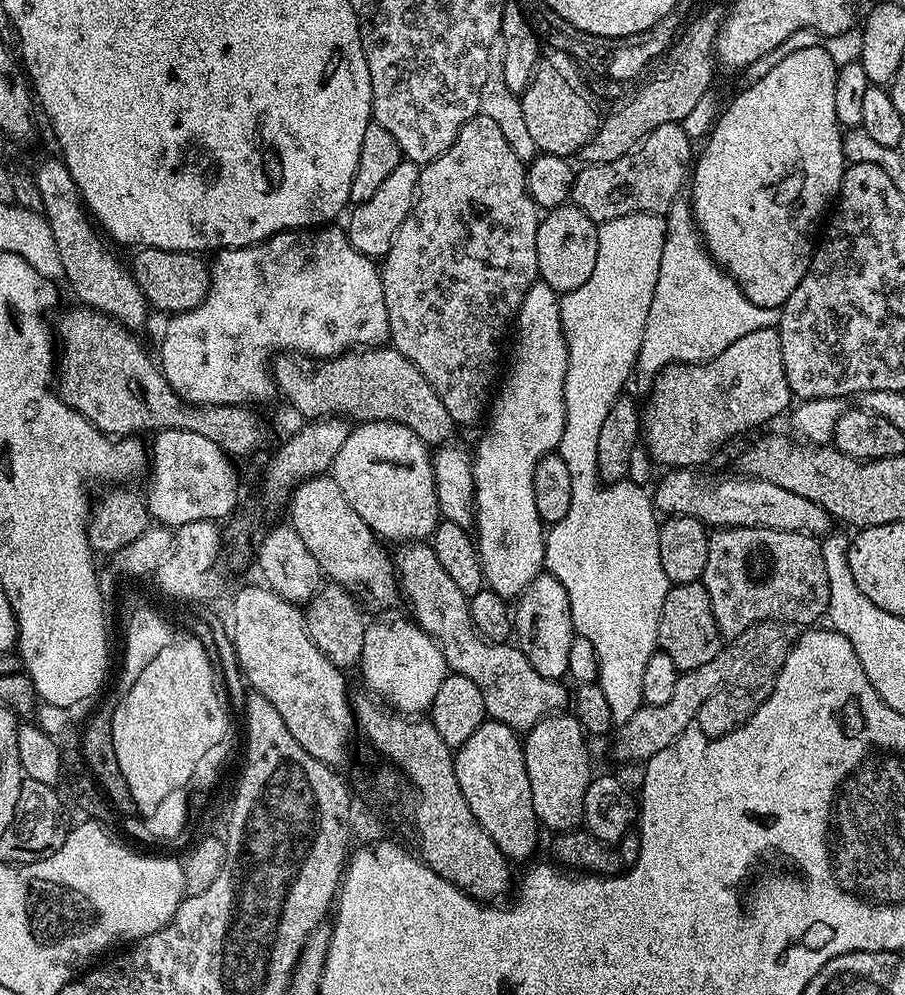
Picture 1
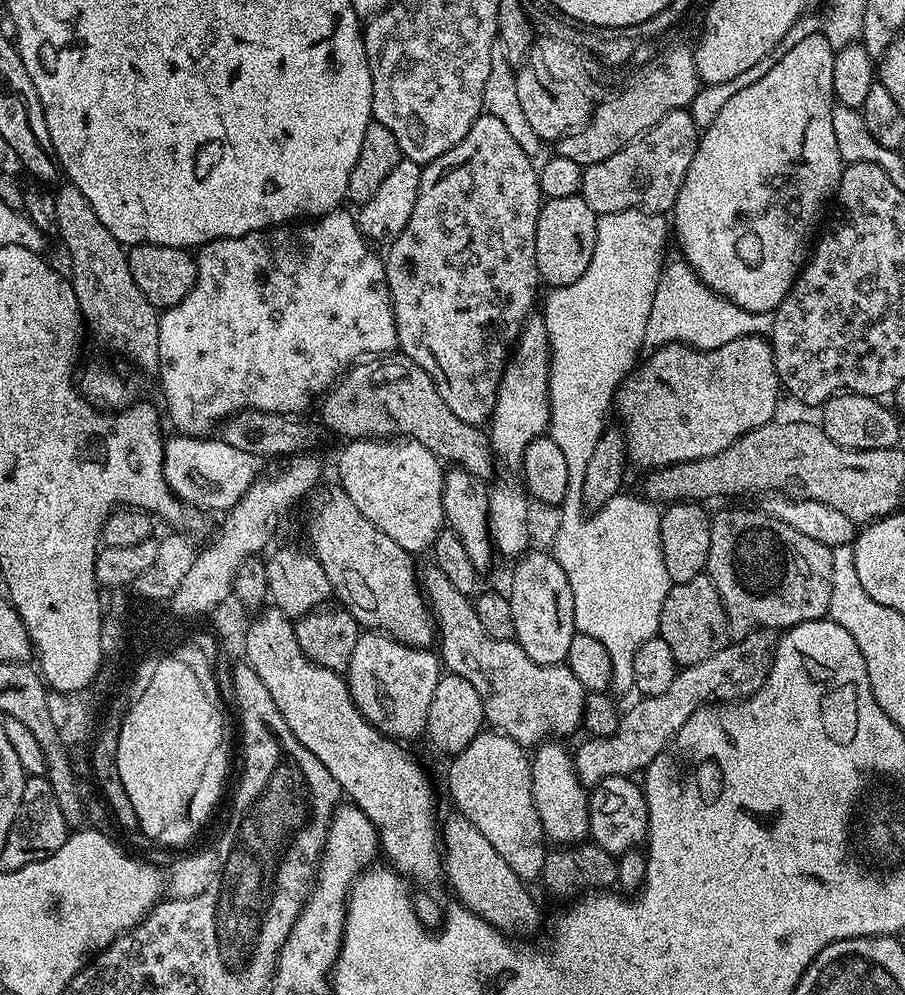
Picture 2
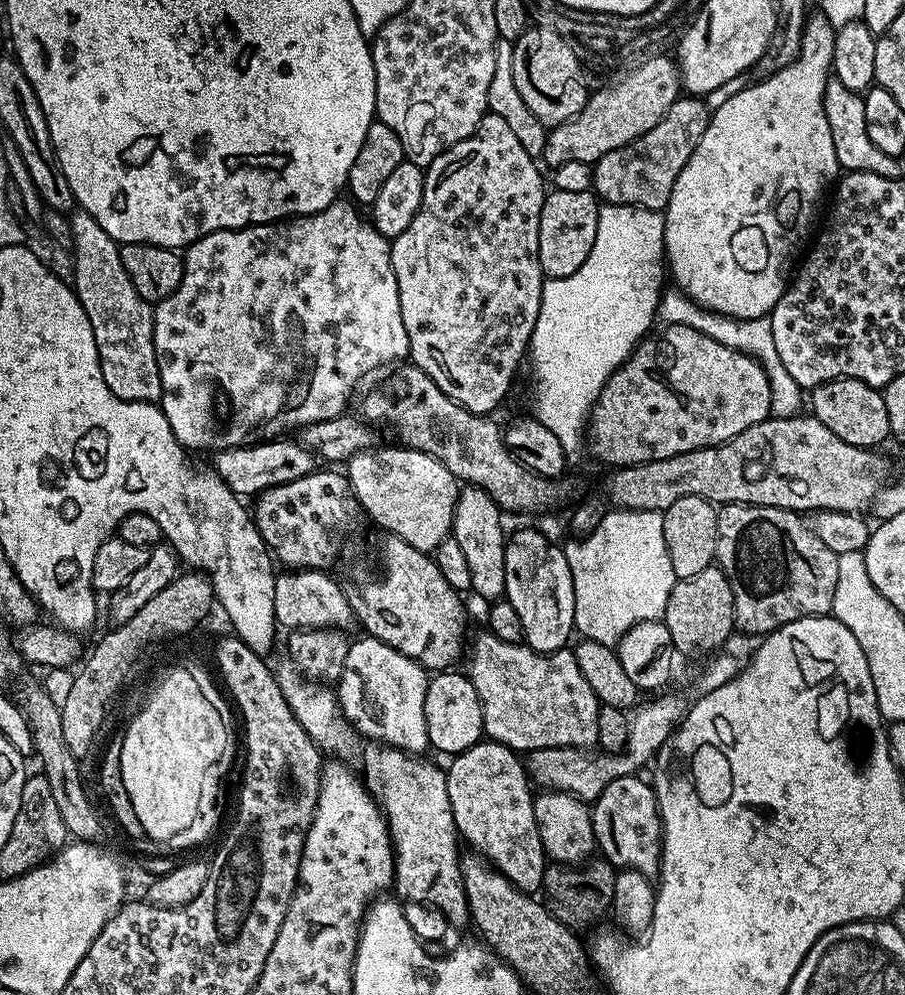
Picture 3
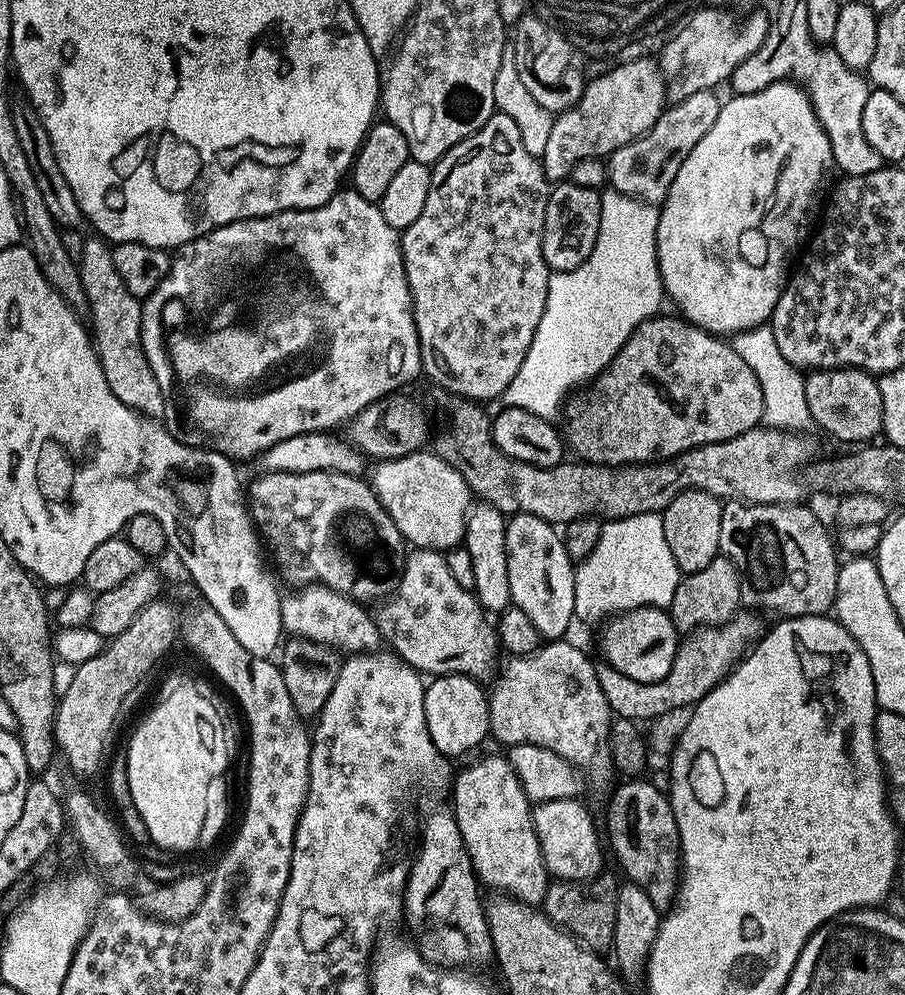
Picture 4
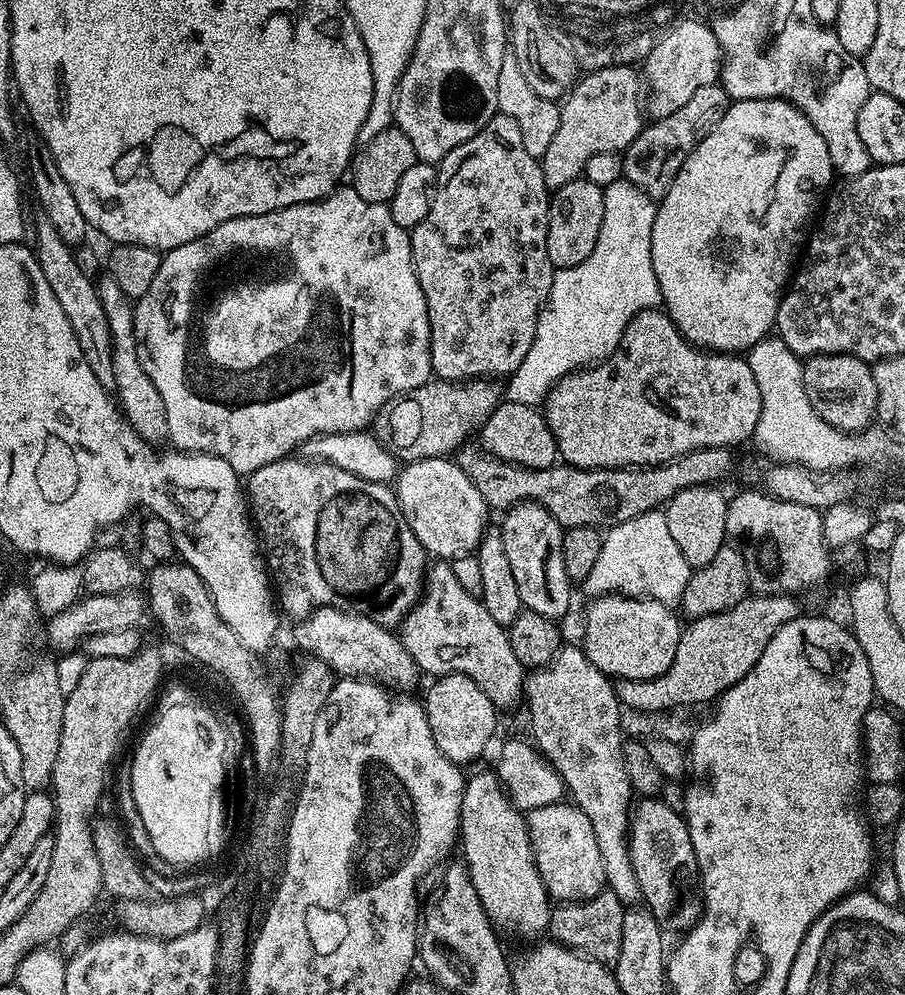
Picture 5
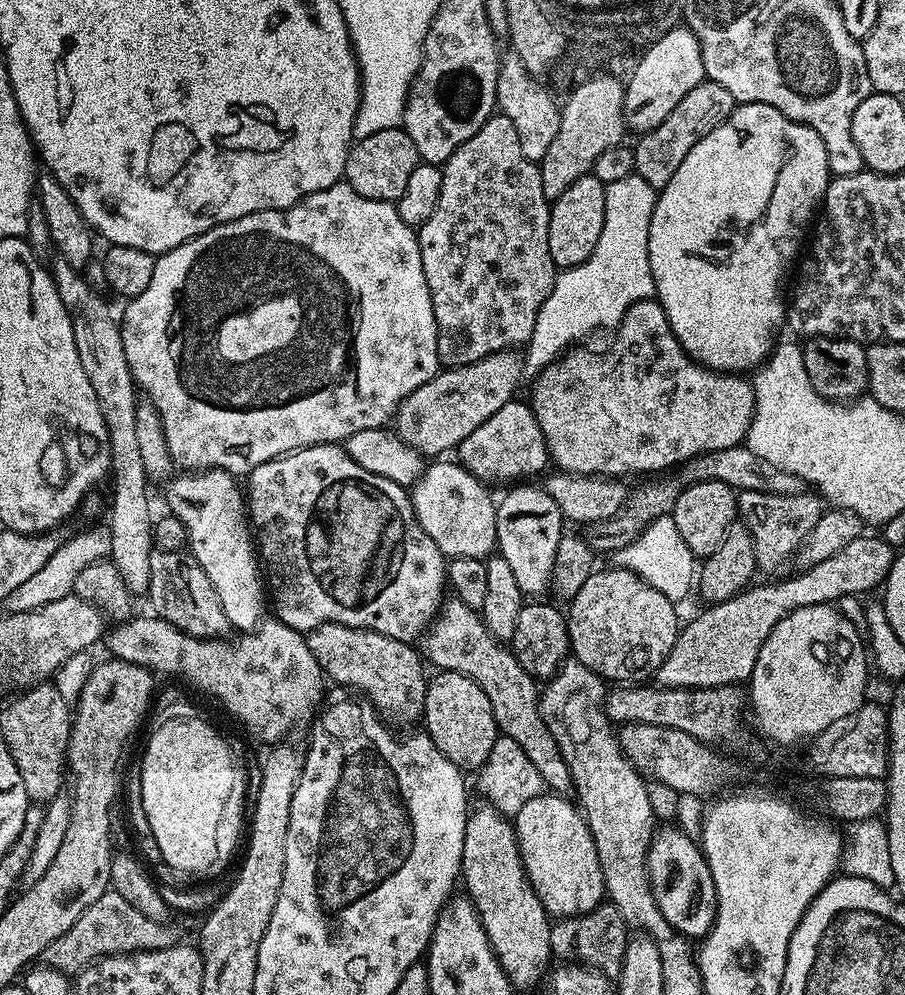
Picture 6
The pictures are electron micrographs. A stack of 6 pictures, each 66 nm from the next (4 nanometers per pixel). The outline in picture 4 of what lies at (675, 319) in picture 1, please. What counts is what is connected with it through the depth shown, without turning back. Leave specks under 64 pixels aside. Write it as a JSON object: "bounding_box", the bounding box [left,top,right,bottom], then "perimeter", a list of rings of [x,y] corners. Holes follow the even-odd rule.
{"bounding_box":[730,326,812,432],"perimeter":[[[761,326],[751,328],[745,332],[735,333],[731,337],[730,343],[734,354],[754,370],[754,378],[758,378],[758,386],[762,386],[762,402],[764,403],[763,423],[769,428],[783,428],[785,432],[800,432],[804,427],[812,424],[812,415],[806,406],[806,390],[804,389],[804,376],[801,369],[795,368],[790,362],[786,362],[786,357],[782,350],[778,350],[778,342],[774,342],[774,334],[771,327]]]}

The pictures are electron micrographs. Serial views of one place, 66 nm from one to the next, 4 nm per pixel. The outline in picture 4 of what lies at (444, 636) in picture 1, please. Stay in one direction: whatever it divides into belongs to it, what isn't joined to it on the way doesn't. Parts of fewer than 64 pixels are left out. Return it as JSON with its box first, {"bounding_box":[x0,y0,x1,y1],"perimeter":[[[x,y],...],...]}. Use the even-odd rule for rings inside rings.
{"bounding_box":[488,638,614,780],"perimeter":[[[561,638],[545,643],[529,656],[514,656],[507,662],[504,673],[496,680],[496,685],[490,688],[488,692],[488,726],[490,729],[491,739],[494,741],[501,740],[504,746],[514,744],[533,744],[534,746],[546,746],[546,750],[554,750],[554,754],[558,754],[562,758],[566,758],[566,762],[570,762],[585,777],[588,776],[592,780],[608,780],[614,776],[614,765],[612,762],[612,751],[608,745],[608,735],[610,734],[610,726],[614,719],[614,713],[610,705],[606,702],[606,694],[602,694],[602,686],[598,686],[598,678],[596,667],[593,661],[588,661],[588,656],[580,648],[575,648],[572,644],[567,644],[567,639]]]}

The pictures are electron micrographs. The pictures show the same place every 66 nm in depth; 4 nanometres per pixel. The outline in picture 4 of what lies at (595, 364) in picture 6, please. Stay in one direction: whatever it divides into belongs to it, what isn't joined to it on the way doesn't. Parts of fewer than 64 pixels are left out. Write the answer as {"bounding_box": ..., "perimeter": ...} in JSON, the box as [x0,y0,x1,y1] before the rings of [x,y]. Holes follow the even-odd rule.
{"bounding_box":[562,314,764,464],"perimeter":[[[657,314],[648,320],[644,320],[626,338],[622,350],[601,370],[600,375],[591,381],[590,386],[575,394],[569,395],[562,409],[562,435],[567,447],[577,452],[581,461],[589,464],[646,464],[654,460],[670,460],[678,454],[682,454],[691,448],[697,448],[703,444],[714,442],[726,442],[735,436],[746,434],[746,430],[757,427],[764,418],[764,403],[762,402],[762,386],[758,386],[758,378],[754,378],[754,370],[734,354],[731,343],[727,339],[714,336],[712,333],[702,330],[698,326],[689,324],[679,315],[664,316]]]}

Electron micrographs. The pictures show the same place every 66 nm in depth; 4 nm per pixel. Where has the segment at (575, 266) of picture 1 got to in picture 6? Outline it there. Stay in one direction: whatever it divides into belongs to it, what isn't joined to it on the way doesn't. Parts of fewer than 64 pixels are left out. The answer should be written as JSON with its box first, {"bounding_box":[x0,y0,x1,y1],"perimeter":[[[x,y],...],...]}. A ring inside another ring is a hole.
{"bounding_box":[550,175,606,270],"perimeter":[[[594,175],[578,178],[578,182],[570,182],[566,190],[557,200],[551,201],[550,214],[550,258],[563,270],[573,268],[594,254],[594,246],[598,246],[598,237],[602,234],[602,222],[606,218],[605,184]]]}

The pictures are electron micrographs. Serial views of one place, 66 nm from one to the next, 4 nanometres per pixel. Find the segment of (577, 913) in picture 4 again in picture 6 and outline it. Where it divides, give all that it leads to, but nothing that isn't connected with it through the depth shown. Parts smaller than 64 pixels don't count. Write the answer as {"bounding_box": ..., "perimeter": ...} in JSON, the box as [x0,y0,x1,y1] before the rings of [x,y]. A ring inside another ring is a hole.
{"bounding_box":[550,902,629,978],"perimeter":[[[602,902],[594,910],[584,912],[581,916],[557,919],[550,930],[550,946],[557,961],[579,962],[596,969],[604,976],[616,978],[623,964],[629,937],[629,926],[622,918],[622,914],[618,914],[618,906]]]}

